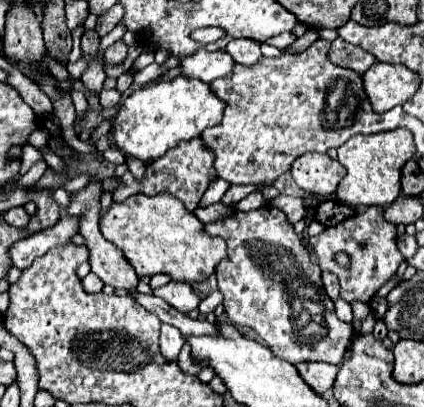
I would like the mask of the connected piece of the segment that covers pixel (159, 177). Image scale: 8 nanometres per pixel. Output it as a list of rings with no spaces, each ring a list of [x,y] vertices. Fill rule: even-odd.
[[[191,139],[187,143],[179,143],[177,147],[173,147],[171,151],[167,151],[163,157],[151,161],[147,165],[147,171],[145,171],[145,177],[143,181],[135,181],[135,177],[127,171],[121,181],[123,181],[123,187],[119,187],[119,191],[113,193],[113,201],[119,203],[119,201],[125,201],[127,197],[135,195],[135,193],[145,193],[145,195],[157,195],[161,191],[169,191],[173,193],[177,199],[181,199],[186,209],[193,212],[199,207],[199,202],[209,186],[209,181],[215,179],[217,173],[215,173],[215,167],[213,167],[213,155],[205,149],[203,141],[201,139]]]

